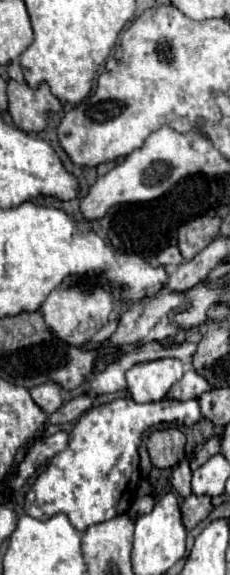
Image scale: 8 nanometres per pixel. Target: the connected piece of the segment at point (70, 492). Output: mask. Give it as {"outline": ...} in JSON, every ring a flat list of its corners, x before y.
{"outline":[[118,398,114,402,90,408,70,432,68,448,48,462,48,466,26,492,26,514,36,520,48,520,54,514,66,514,74,528,84,532,92,524,106,522,116,514,128,512,136,500,134,496,140,480,138,444,144,432,160,422,190,426,198,420,200,406,196,400,138,404,130,398]]}

